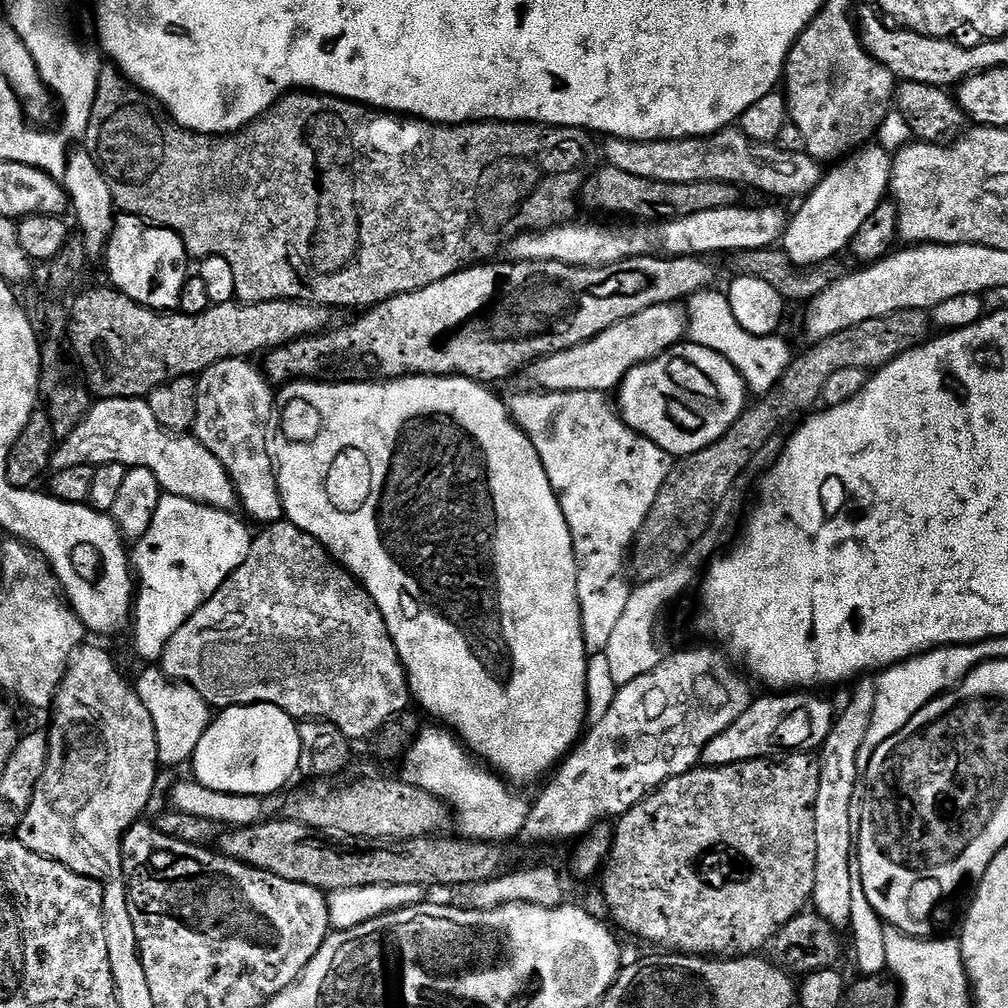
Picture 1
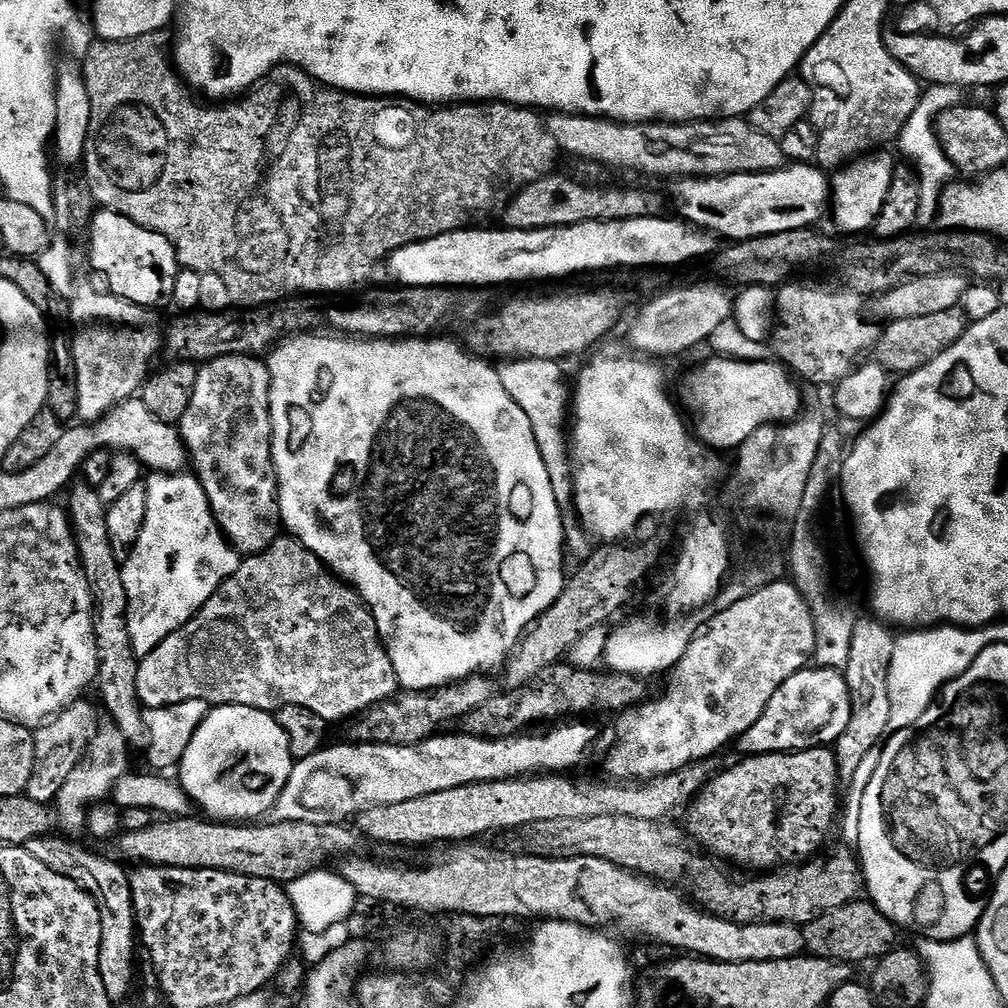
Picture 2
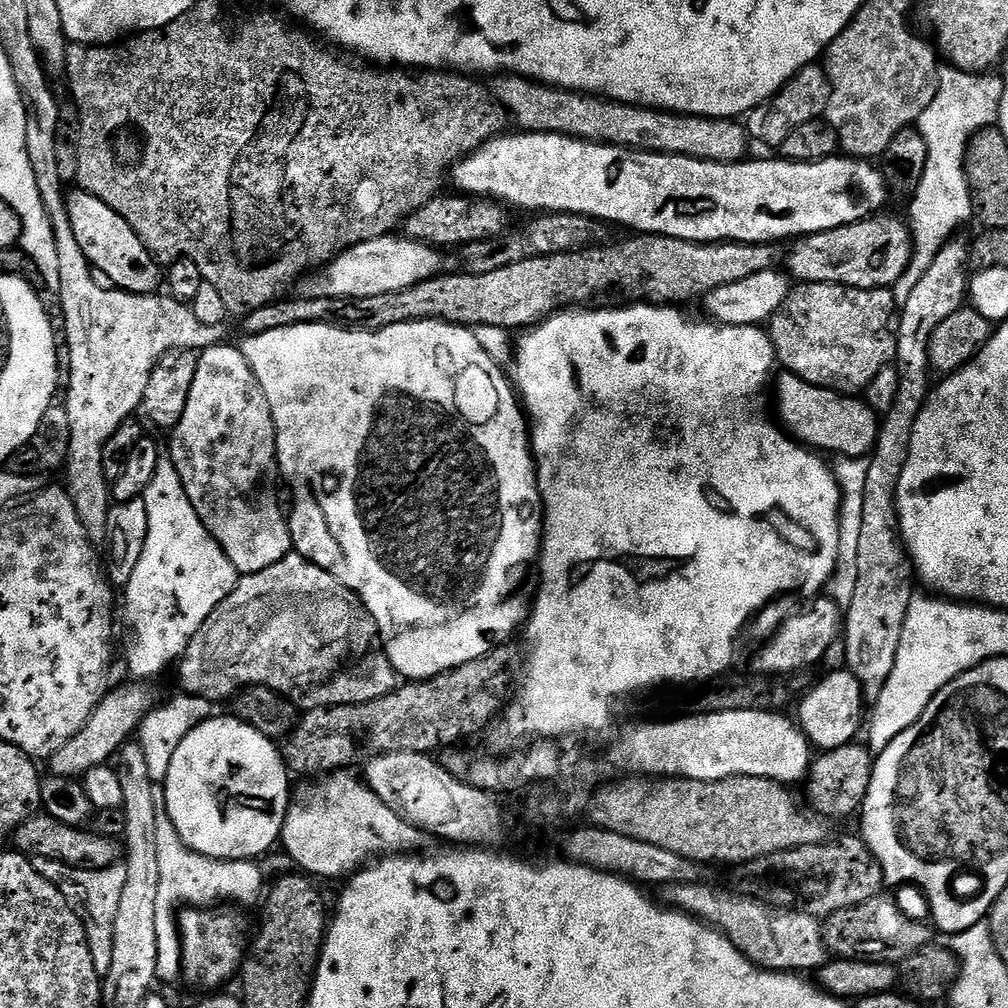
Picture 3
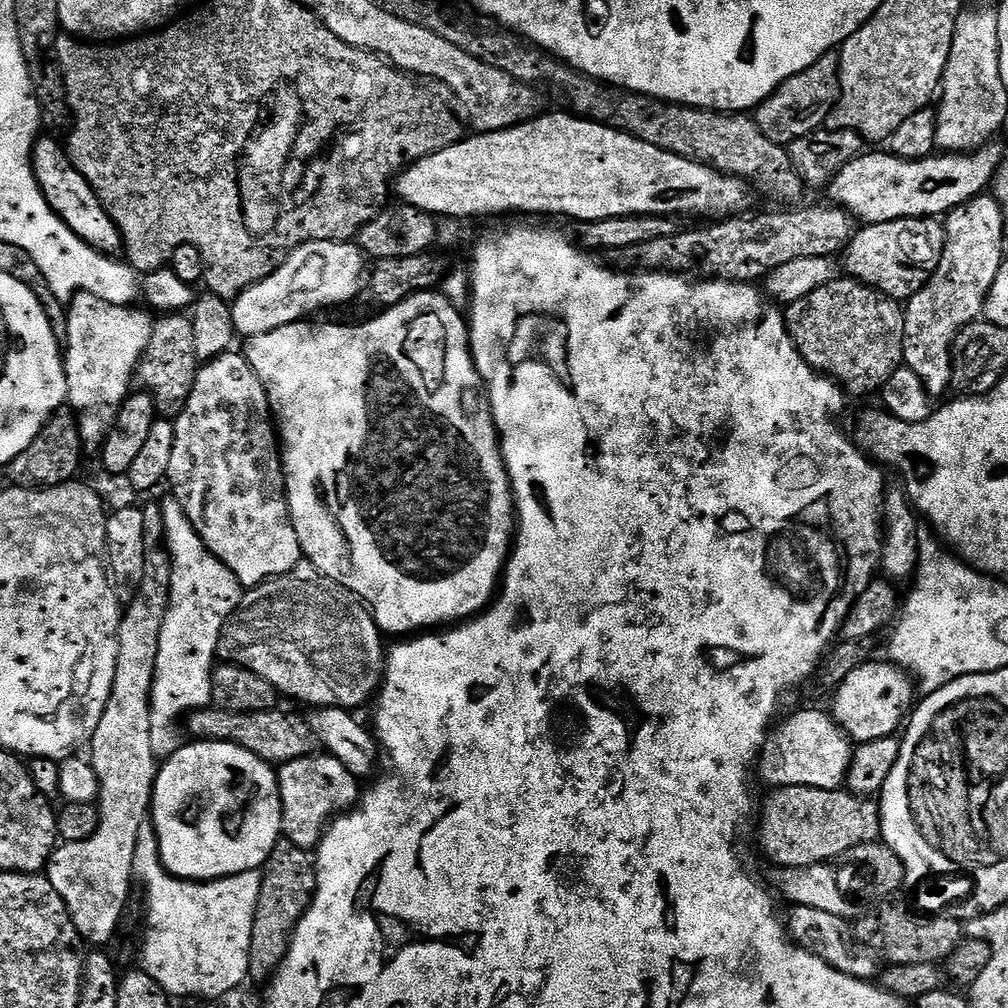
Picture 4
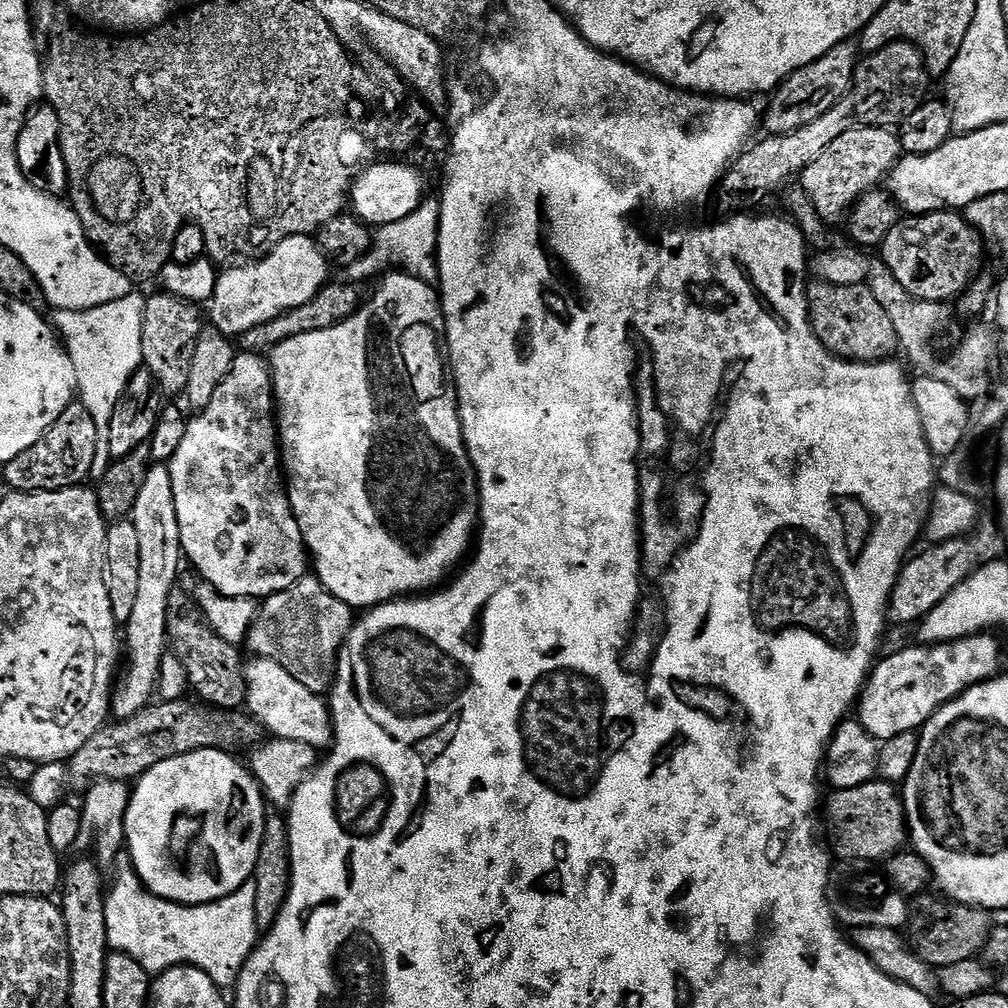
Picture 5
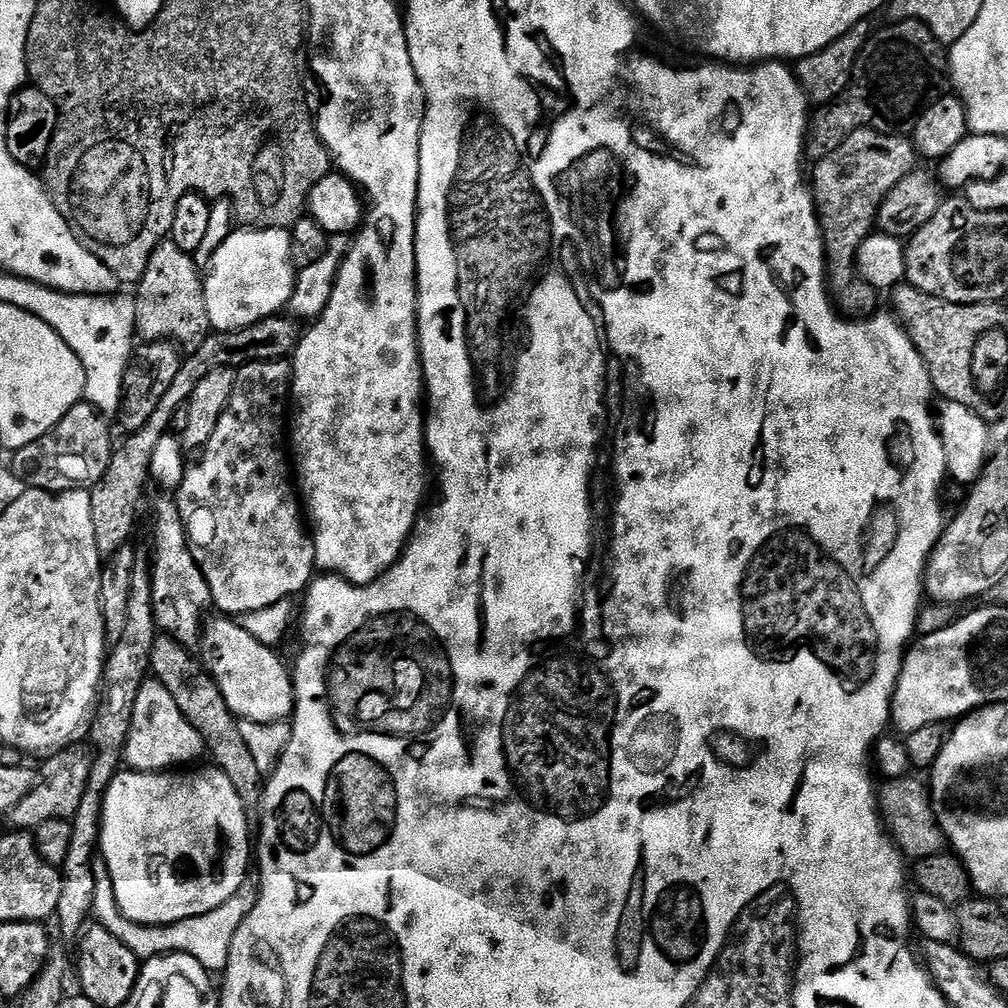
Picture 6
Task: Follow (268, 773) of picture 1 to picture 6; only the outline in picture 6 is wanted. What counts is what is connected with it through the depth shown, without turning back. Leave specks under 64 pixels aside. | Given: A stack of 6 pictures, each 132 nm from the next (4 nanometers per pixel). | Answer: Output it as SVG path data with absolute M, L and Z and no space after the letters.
M207 767L166 772L121 770L104 794L98 852L105 858L114 898L130 922L168 925L204 915L234 897L249 879L248 859L253 859L254 844L248 841L250 829L242 798L221 768Z

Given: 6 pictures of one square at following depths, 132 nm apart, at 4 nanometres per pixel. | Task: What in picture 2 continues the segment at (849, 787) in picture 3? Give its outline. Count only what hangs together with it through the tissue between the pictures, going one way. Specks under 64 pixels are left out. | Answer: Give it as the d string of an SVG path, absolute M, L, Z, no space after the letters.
M825 746L801 752L770 752L766 756L750 756L741 761L717 776L715 773L697 792L696 799L687 805L688 835L711 855L744 870L775 870L813 859L832 832L836 795L842 791L835 751Z

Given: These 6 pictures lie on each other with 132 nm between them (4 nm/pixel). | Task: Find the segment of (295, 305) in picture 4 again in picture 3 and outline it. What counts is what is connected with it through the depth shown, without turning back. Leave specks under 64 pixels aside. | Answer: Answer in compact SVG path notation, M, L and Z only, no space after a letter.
M396 234L379 236L361 244L355 244L340 253L335 260L299 281L299 295L307 298L342 298L343 300L361 300L374 294L390 294L406 290L418 282L428 280L441 271L440 256L433 245L420 244L417 240L401 238Z

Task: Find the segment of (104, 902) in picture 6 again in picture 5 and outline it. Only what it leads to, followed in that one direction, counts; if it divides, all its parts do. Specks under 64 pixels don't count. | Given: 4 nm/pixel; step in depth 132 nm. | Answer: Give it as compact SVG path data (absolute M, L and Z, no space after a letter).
M126 850L118 853L112 866L114 882L112 884L111 881L105 900L107 940L113 951L122 952L135 959L154 976L174 967L195 967L206 973L222 990L235 987L242 966L248 961L258 943L255 915L257 884L254 880L244 883L238 891L222 900L190 905L170 902L149 892L138 878L132 856Z

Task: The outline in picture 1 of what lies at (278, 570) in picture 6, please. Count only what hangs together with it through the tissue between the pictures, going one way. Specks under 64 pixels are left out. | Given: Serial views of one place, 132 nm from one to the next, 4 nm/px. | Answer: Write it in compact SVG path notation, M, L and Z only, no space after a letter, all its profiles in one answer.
M237 358L223 360L199 373L196 417L191 431L222 462L236 488L239 507L244 507L243 515L267 526L283 521L285 515L276 481L274 452L270 444L268 448L268 423L274 420L274 388L267 375L257 365L256 368L247 359Z

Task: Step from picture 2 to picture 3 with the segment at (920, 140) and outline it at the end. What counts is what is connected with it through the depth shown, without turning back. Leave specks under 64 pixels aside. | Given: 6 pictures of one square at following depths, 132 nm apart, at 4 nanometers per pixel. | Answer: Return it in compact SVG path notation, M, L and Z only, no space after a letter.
M951 66L945 67L938 77L934 102L930 102L930 106L926 106L926 110L920 115L918 127L922 138L926 138L928 157L926 170L920 175L920 185L916 187L916 194L910 200L912 209L909 210L907 219L910 221L914 251L912 263L894 285L897 305L904 305L914 286L918 286L926 270L930 270L934 258L944 249L945 244L959 233L956 231L968 219L973 219L972 195L968 189L964 159L972 135L996 124L998 106L1002 102L1002 90L1006 84L992 75L996 74L977 74L963 72Z

